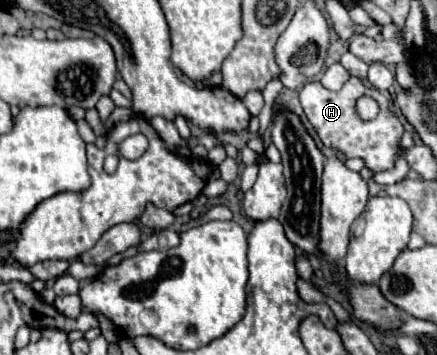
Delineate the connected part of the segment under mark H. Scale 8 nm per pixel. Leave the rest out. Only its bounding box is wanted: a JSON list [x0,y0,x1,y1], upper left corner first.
[300,76,404,172]

